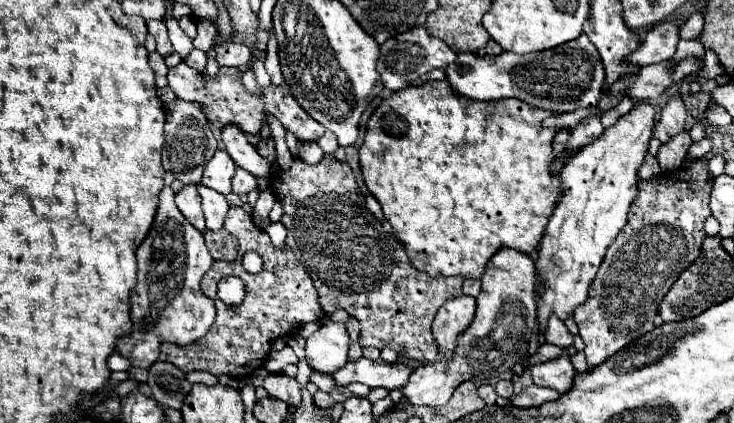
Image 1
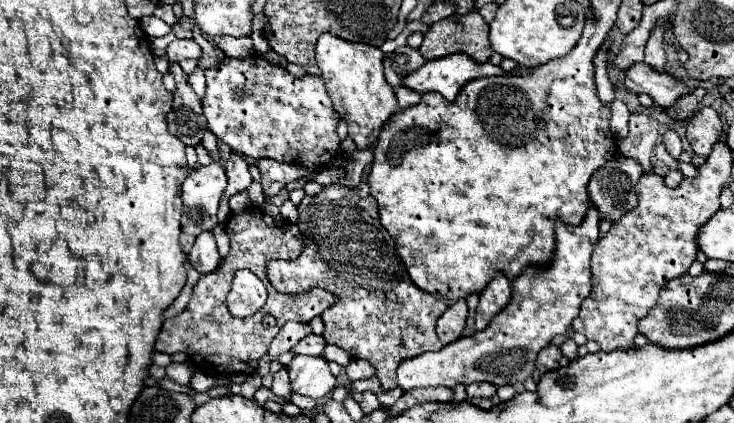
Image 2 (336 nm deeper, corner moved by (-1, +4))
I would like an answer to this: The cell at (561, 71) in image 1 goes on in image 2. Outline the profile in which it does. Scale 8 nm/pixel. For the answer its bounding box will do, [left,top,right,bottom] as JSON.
[402,54,504,100]

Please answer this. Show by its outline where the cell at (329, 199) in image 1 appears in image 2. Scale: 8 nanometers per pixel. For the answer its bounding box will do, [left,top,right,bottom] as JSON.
[266,184,446,390]

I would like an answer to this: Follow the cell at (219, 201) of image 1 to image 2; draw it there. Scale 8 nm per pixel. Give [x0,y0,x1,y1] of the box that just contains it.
[188,232,222,274]

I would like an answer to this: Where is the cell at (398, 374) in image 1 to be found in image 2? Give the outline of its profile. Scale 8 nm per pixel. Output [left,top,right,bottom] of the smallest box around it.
[398,206,598,390]

